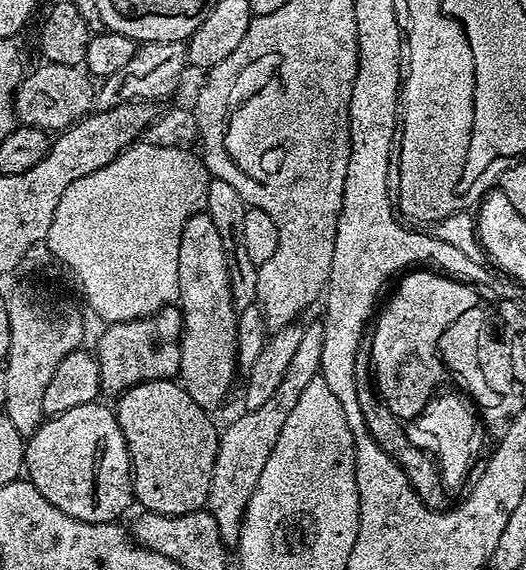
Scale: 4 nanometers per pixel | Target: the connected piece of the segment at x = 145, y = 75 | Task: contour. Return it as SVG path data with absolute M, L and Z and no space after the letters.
M149 41L136 50L134 59L114 75L99 82L94 102L97 110L113 109L127 101L147 101L154 103L176 89L184 69L189 68L188 46L183 41Z

